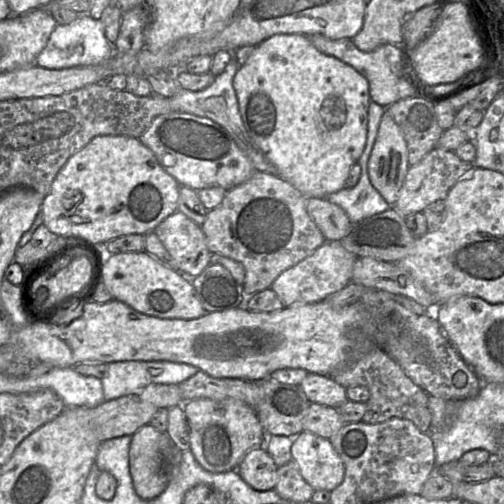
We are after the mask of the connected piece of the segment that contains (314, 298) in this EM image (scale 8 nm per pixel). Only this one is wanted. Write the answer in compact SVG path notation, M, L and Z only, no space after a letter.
M325 241L311 255L283 271L274 280L271 289L285 307L323 301L351 281L356 258L342 246L340 241Z

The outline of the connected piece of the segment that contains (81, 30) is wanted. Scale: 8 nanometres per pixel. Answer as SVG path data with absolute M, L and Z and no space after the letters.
M87 13L79 16L66 25L57 24L52 31L44 49L35 59L35 64L47 69L63 69L75 66L95 65L109 59L115 52L115 43L110 43L104 35L100 19L94 19Z

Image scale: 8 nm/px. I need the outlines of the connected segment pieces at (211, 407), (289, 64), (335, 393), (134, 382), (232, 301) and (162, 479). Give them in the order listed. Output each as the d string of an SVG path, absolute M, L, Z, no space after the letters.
M196 398L184 401L182 406L188 424L190 451L206 471L224 473L237 470L249 450L265 446L267 434L255 410L241 400Z
M275 34L255 46L246 62L238 68L232 83L244 126L256 146L274 165L277 172L276 175L290 183L306 198L326 198L327 195L345 187L350 168L359 160L367 139L370 95L368 81L363 75L339 59L320 52L306 35Z
M308 373L300 387L311 403L338 408L348 400L346 388L331 377Z
M121 361L108 364L107 375L101 379L105 401L111 401L139 391L150 384L177 384L186 381L199 369L190 364L170 361Z
M210 264L197 277L190 278L202 307L207 313L237 308L243 297L243 284L238 283L230 271L220 264Z
M148 424L132 435L129 467L137 495L145 501L160 496L167 487L165 454L172 446L166 433Z

